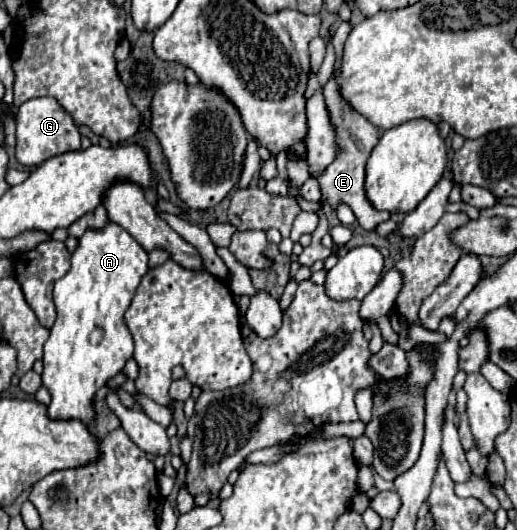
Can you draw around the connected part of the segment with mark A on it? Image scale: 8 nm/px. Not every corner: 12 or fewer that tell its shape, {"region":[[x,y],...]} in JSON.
{"region":[[86,231],[54,285],[50,419],[96,417],[134,341],[124,313],[148,253]]}

